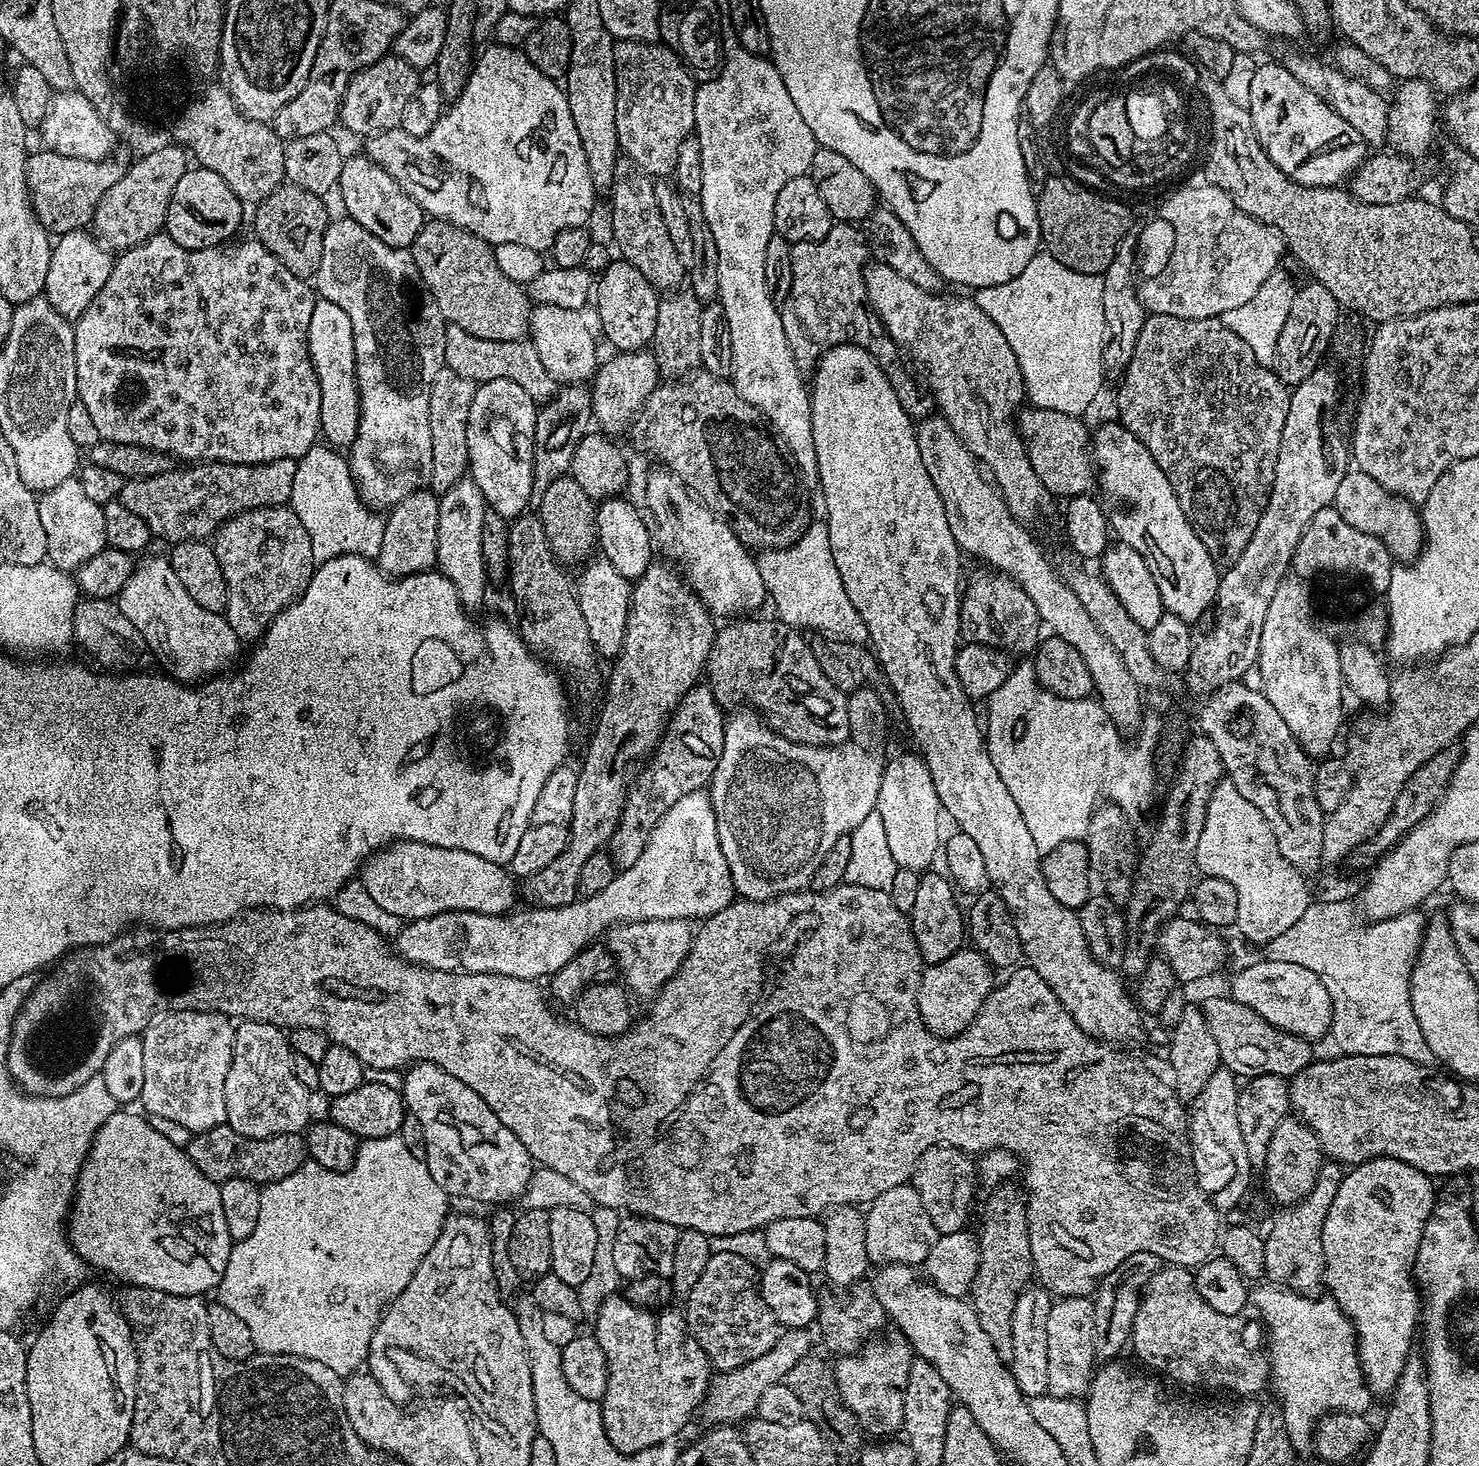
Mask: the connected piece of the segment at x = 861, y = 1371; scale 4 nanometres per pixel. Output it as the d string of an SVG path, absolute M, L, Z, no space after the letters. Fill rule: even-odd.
M899 1334L873 1339L859 1352L842 1356L835 1361L836 1385L842 1402L860 1419L865 1433L876 1438L888 1438L904 1427L906 1382L914 1359L911 1344ZM884 1339L885 1340L880 1340Z

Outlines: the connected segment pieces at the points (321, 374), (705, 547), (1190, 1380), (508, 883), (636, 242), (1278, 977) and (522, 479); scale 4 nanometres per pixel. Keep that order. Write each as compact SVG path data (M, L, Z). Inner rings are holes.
M317 299L314 311L310 313L308 353L320 387L320 430L323 439L332 446L350 446L358 434L360 391L356 385L354 329L350 327L346 310L342 310L338 302Z
M664 470L659 471L654 473L644 484L645 505L643 504L643 507L646 509L647 519L650 521L650 531L655 547L659 551L661 548L669 556L665 557L678 565L688 587L700 597L700 601L707 606L713 617L740 618L745 614L755 613L752 611L763 600L766 600L766 589L762 582L757 557L738 539L732 527L715 512L704 507L678 477Z
M1164 1266L1159 1272L1155 1272L1150 1278L1148 1287L1144 1289L1140 1297L1140 1305L1138 1312L1132 1323L1132 1338L1130 1341L1131 1351L1136 1351L1136 1356L1145 1364L1145 1369L1153 1368L1156 1372L1161 1372L1164 1376L1169 1376L1172 1380L1177 1380L1180 1384L1185 1384L1188 1388L1221 1388L1224 1392L1233 1392L1233 1397L1236 1398L1252 1398L1260 1392L1270 1380L1270 1373L1268 1371L1268 1353L1266 1351L1266 1329L1255 1315L1249 1314L1218 1314L1218 1310L1213 1310L1204 1299L1202 1294L1198 1294L1196 1289L1196 1277L1187 1268L1179 1266Z
M395 840L387 848L373 852L362 865L362 883L366 894L370 894L370 898L382 906L382 910L394 914L401 922L430 918L443 912L477 912L502 916L517 907L518 884L505 865L478 858L478 854L470 854L466 850L430 846L417 840Z
M621 158L616 162L616 172L612 176L612 186L610 191L607 193L608 196L608 208L612 211L612 240L611 243L614 245L616 243L616 248L619 255L626 261L630 262L630 266L634 266L638 270L642 270L642 278L646 278L646 282L650 282L658 290L676 290L681 287L680 284L685 283L686 280L686 270L682 266L682 262L678 258L678 250L674 250L674 241L670 238L670 234L666 231L666 222L662 222L662 210L658 210L658 198L656 197L656 184L654 183L653 177L649 176L647 172L641 172L639 168L636 167L636 163L627 158Z
M1259 958L1248 964L1232 980L1230 995L1233 1000L1242 1002L1254 1010L1266 1022L1292 1036L1303 1036L1309 1042L1317 1042L1329 1035L1332 1022L1332 1004L1320 978L1301 966L1293 963L1272 962Z
M491 380L485 384L479 385L474 394L474 402L470 402L470 418L466 426L466 446L468 447L468 472L470 478L478 486L478 490L482 490L482 498L485 505L491 511L497 512L499 516L505 518L515 518L521 515L530 505L530 494L532 493L532 447L534 446L534 426L536 425L536 414L538 405L530 398L530 394L526 394L526 390L522 390L522 386L518 386L515 382L509 380Z

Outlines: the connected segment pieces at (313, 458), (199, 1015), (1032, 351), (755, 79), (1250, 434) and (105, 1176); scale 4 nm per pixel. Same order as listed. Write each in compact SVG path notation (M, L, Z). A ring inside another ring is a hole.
M317 442L296 461L297 473L294 474L290 507L294 514L298 514L302 526L306 526L306 534L310 534L310 546L317 562L335 556L376 558L385 517L365 504L356 489L351 466L343 455L339 456L336 452L339 451L333 450L327 443Z
M161 1012L140 1036L146 1065L139 1103L148 1116L171 1118L195 1133L227 1124L226 1074L236 1038L236 1024L221 1012Z
M1038 254L1028 263L1026 270L1018 274L1018 278L1010 278L1010 282L1002 282L998 286L981 288L975 293L976 305L995 322L1002 334L1006 334L1006 342L1010 342L1010 350L1014 350L1022 370L1027 399L1035 407L1083 417L1084 411L1095 402L1100 387L1106 381L1104 337L1108 331L1102 308L1103 285L1103 276L1078 274L1078 270L1062 266L1058 258Z
M732 46L725 51L724 62L720 71L714 78L708 78L697 87L694 98L694 122L696 130L694 135L700 143L700 169L702 170L702 190L698 199L702 202L702 214L706 214L706 222L710 222L710 234L714 234L714 250L718 250L718 303L724 311L724 323L728 329L728 341L730 342L730 354L732 355L732 367L730 369L730 383L736 389L736 393L750 402L760 411L761 416L772 425L773 432L780 437L780 441L787 448L789 456L792 457L799 475L805 481L817 479L816 455L814 454L814 432L812 430L812 398L809 385L803 380L802 370L796 364L794 354L790 350L790 342L786 342L786 330L782 330L782 318L776 303L772 301L772 295L768 293L766 286L766 246L774 235L774 202L778 198L778 190L790 182L790 178L798 178L805 175L812 167L812 159L818 147L814 134L810 134L810 126L802 114L798 114L798 106L794 106L794 98L790 98L790 90L786 90L786 82L782 82L782 74L778 74L776 65L771 59L750 54L739 46Z
M1148 314L1144 317L1142 334L1138 334L1138 346L1134 346L1134 358L1130 360L1130 366L1119 377L1120 393L1116 396L1116 408L1120 411L1119 423L1126 430L1133 432L1154 454L1154 462L1162 466L1162 474L1170 478L1170 486L1174 486L1174 494L1182 506L1182 514L1190 522L1190 526L1202 538L1202 546L1206 546L1212 559L1224 566L1231 566L1235 560L1246 550L1246 544L1258 530L1258 518L1262 518L1262 510L1266 510L1266 502L1270 498L1270 490L1274 482L1274 466L1278 462L1278 446L1282 442L1282 426L1286 426L1286 414L1290 410L1290 388L1276 377L1275 371L1267 364L1260 364L1258 358L1254 358L1254 350L1234 334L1220 321L1219 316L1214 318L1202 318L1191 320L1190 318L1174 318L1170 314Z
M118 1110L106 1120L93 1140L92 1149L88 1152L88 1158L80 1167L80 1177L76 1180L76 1194L70 1209L70 1215L66 1221L68 1230L68 1242L79 1254L81 1260L89 1269L97 1268L100 1272L109 1272L120 1280L125 1280L125 1285L150 1290L162 1290L166 1294L178 1294L179 1296L203 1297L204 1292L219 1289L222 1278L226 1274L226 1262L230 1258L230 1250L234 1241L230 1238L230 1230L226 1230L226 1214L222 1214L222 1194L218 1184L202 1174L198 1166L191 1161L185 1149L174 1146L174 1142L166 1142L159 1138L152 1140L132 1140L132 1128L144 1128L145 1117L139 1111Z

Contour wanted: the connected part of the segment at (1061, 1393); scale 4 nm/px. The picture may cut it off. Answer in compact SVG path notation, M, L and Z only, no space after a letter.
M1062 1296L1053 1303L1050 1318L1046 1318L1046 1350L1050 1357L1047 1395L1071 1400L1087 1397L1098 1364L1094 1342L1094 1306L1088 1296Z

